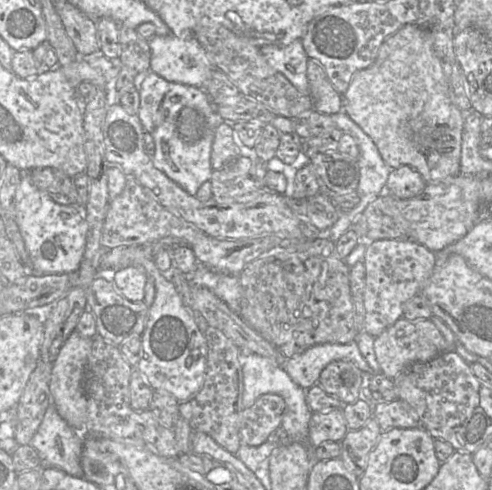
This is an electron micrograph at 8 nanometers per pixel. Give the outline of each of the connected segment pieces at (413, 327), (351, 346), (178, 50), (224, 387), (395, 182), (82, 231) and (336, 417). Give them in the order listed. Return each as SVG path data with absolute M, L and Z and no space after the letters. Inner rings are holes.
M401 317L374 339L374 351L381 373L393 379L414 362L429 361L448 350L447 342L431 319Z
M356 340L348 343L321 343L307 348L300 354L284 360L284 369L291 379L303 389L318 384L321 371L332 361L353 362L362 371L374 374L360 352Z
M153 35L148 40L151 50L150 70L164 79L195 86L205 91L205 85L214 69L206 52L194 35Z
M208 326L205 335L208 355L204 385L193 398L180 402L179 413L188 421L193 431L208 434L228 452L236 454L241 446L239 425L240 415L244 410L241 350L215 327Z
M404 165L391 170L387 180L387 192L396 199L409 199L419 195L426 184L417 170Z
M23 172L17 191L15 219L29 256L29 273L71 274L78 270L84 256L88 224L79 206L56 203Z
M342 408L313 412L309 421L308 442L318 447L327 441L340 441L349 430Z

